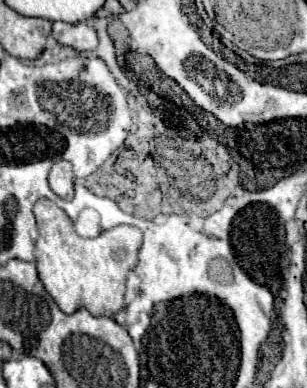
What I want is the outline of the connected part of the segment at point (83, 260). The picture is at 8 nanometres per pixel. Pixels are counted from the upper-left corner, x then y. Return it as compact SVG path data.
M40 199L34 205L34 215L38 223L36 267L44 289L56 305L66 315L78 309L88 309L94 317L114 317L120 313L124 309L126 277L138 263L142 231L130 225L118 225L96 239L78 237L68 215L48 199Z

